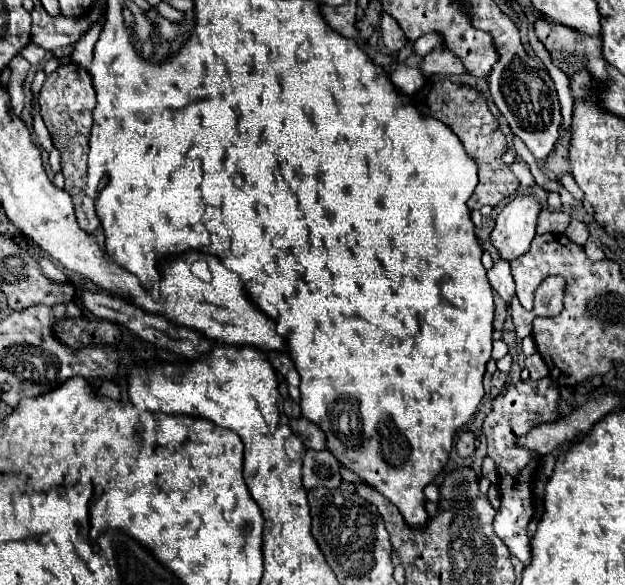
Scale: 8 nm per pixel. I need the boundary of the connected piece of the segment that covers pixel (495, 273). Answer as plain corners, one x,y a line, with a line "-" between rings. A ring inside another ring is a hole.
499,258
493,268
487,272
487,278
491,282
491,286
499,292
499,296
509,304
511,296
515,294
515,280
511,278
511,268
509,268
509,262

